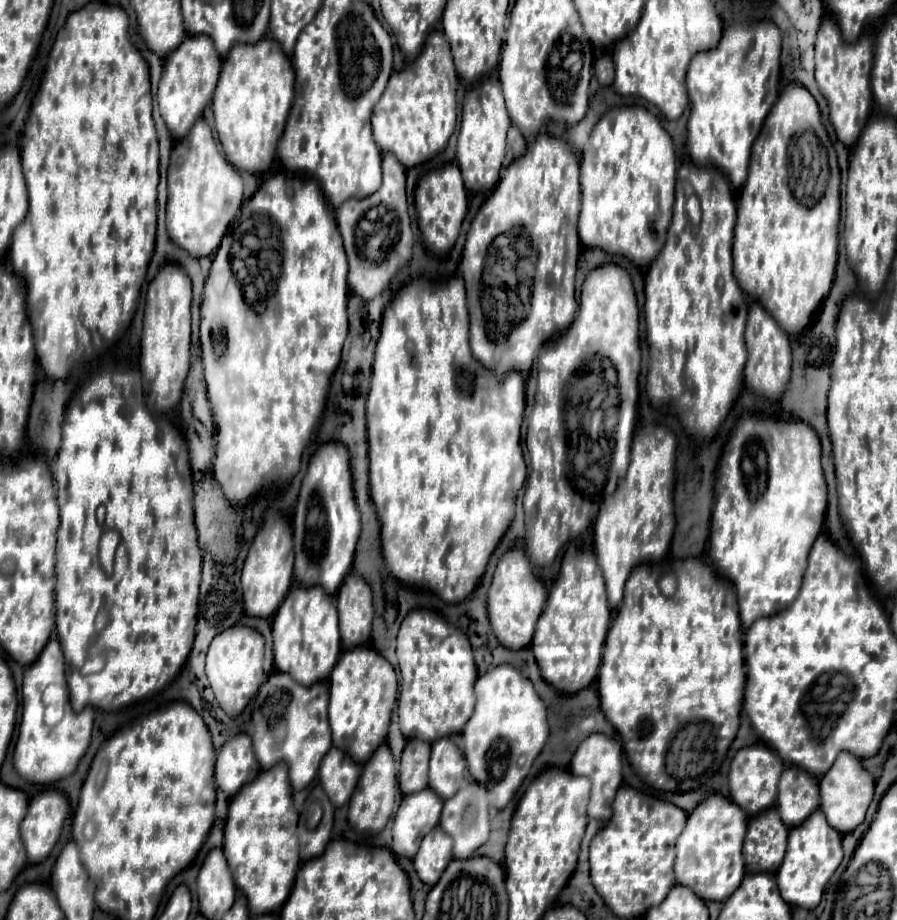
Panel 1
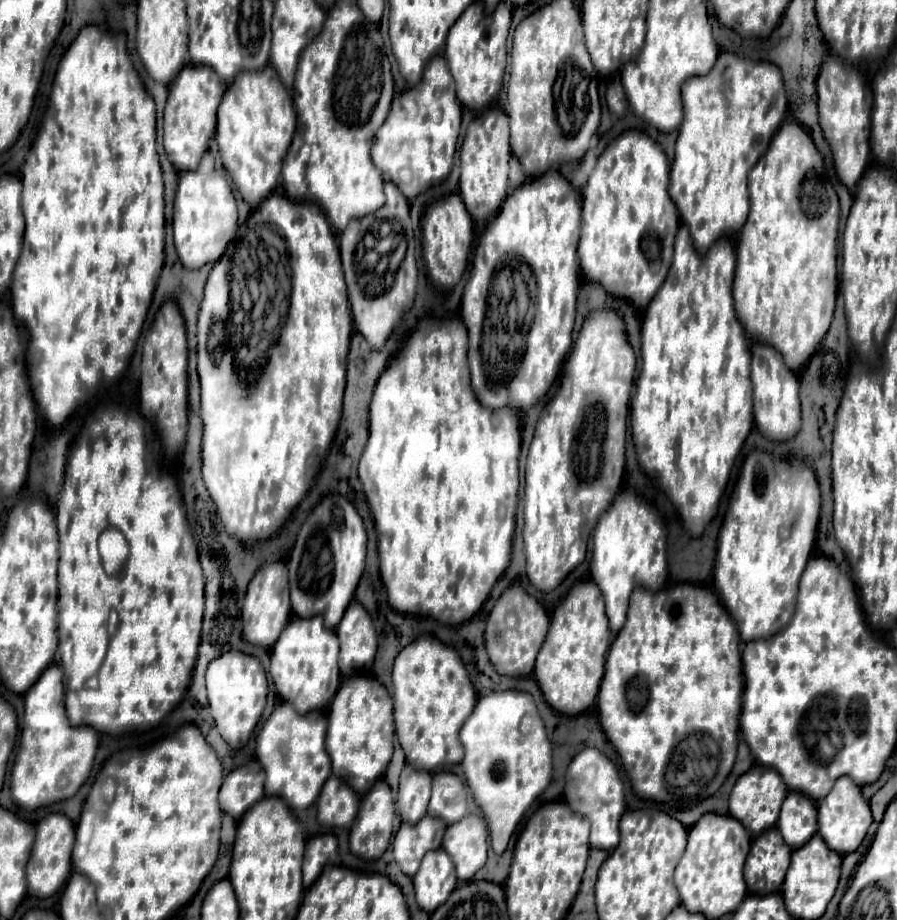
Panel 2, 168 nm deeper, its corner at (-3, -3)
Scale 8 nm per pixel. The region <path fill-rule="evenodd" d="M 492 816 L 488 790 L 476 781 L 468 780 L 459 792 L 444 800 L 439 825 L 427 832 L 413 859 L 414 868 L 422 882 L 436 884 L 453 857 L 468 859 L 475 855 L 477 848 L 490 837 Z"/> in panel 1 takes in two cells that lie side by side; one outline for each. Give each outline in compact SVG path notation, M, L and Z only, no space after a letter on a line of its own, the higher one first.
M468 780L459 792L444 800L439 826L453 840L453 857L468 859L475 855L478 847L487 842L491 833L493 810L487 788L476 781Z
M437 825L427 832L414 856L413 865L425 884L433 885L442 877L444 869L453 859L453 840Z

